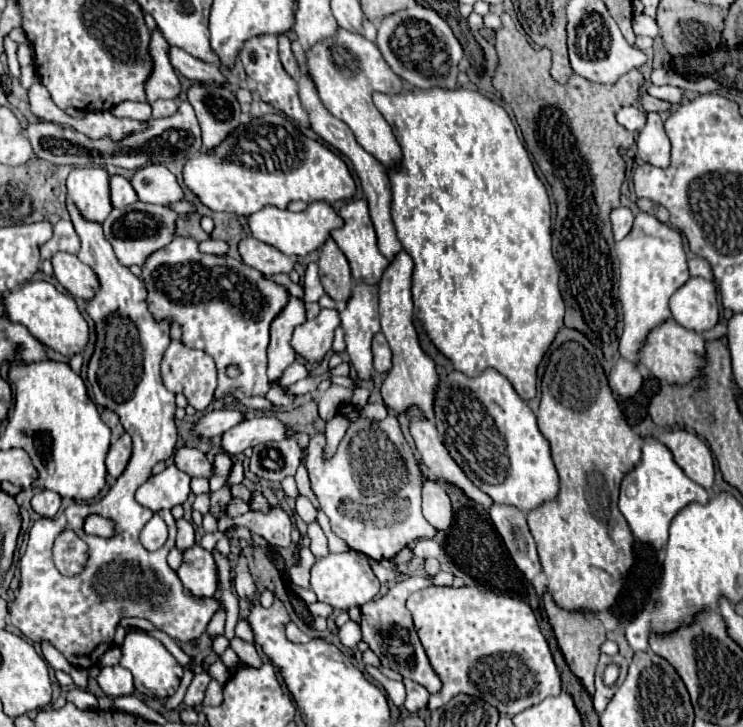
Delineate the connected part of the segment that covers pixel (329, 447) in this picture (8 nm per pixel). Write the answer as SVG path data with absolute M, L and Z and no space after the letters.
M334 417L334 419L326 421L326 445L324 445L324 453L322 453L324 459L334 457L336 447L338 447L340 439L346 433L346 427L348 427L348 423L344 419L340 419L340 417Z

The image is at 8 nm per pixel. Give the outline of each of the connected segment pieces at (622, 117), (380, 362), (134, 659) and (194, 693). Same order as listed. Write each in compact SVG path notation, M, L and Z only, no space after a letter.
M622 107L618 113L616 113L616 119L620 125L624 125L628 131L642 131L644 123L646 123L646 111L642 107Z
M382 333L374 335L372 339L372 355L374 355L374 369L378 373L386 373L392 367L392 351L386 343L386 337Z
M128 633L122 645L122 661L120 665L134 675L134 687L142 695L150 697L170 697L176 693L180 679L184 675L178 661L166 651L166 647L146 633Z
M201 672L194 675L192 679L192 685L188 687L186 691L186 697L184 697L184 705L186 707L196 707L196 705L202 705L205 697L206 685L210 682L210 675L207 672Z

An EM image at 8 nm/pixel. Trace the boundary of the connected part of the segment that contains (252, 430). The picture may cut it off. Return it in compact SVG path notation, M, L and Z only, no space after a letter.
M252 417L222 433L222 449L228 455L240 455L252 445L280 441L284 437L284 423L280 423L276 417Z

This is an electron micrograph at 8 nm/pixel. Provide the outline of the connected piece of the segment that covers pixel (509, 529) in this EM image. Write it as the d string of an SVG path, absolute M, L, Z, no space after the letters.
M492 503L488 511L516 567L524 573L528 581L532 581L540 573L542 567L536 553L536 543L526 525L526 513L514 505L500 505L500 503Z

